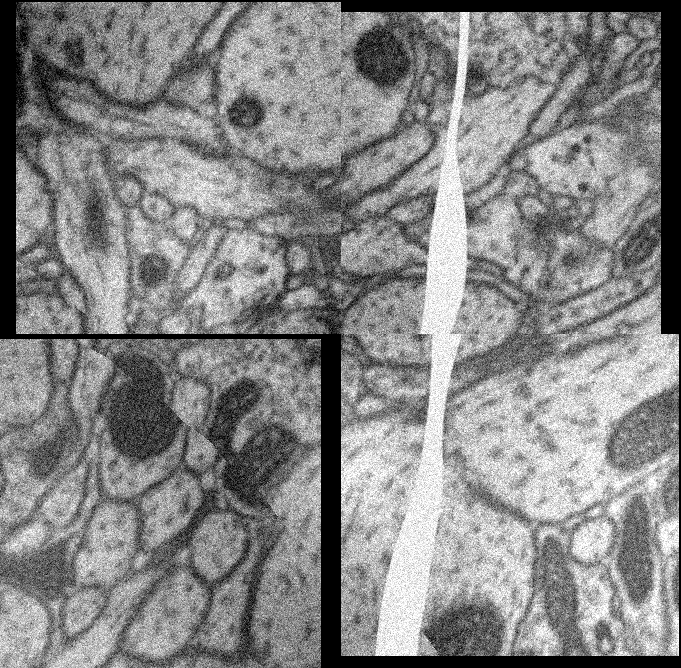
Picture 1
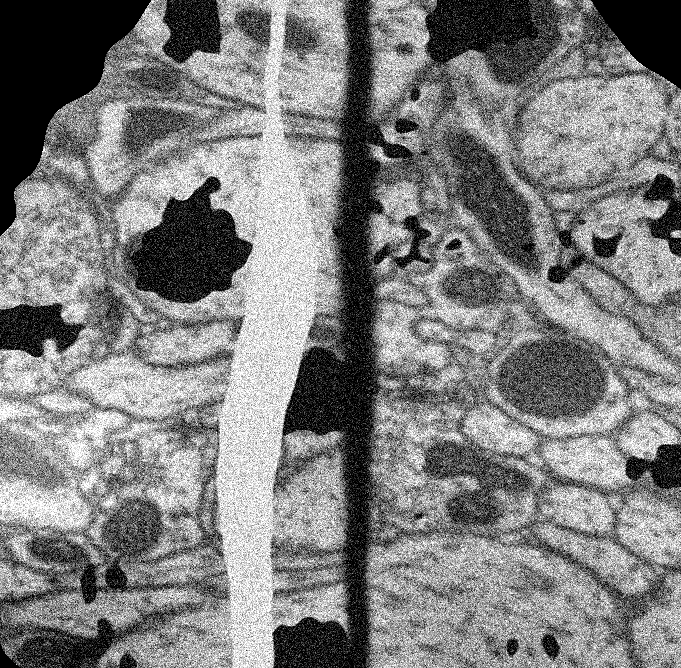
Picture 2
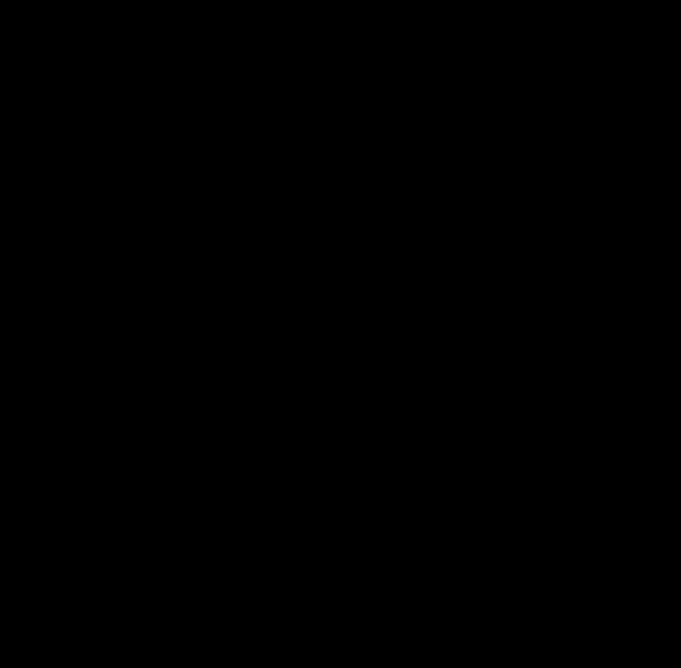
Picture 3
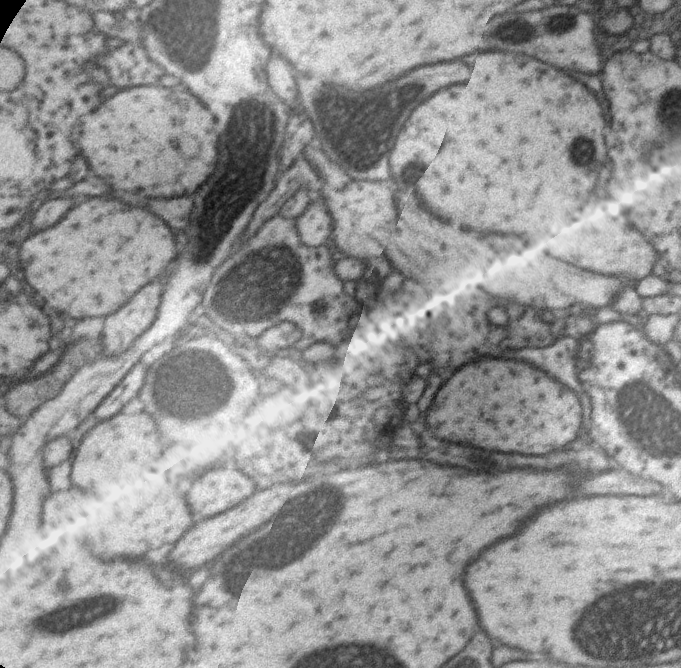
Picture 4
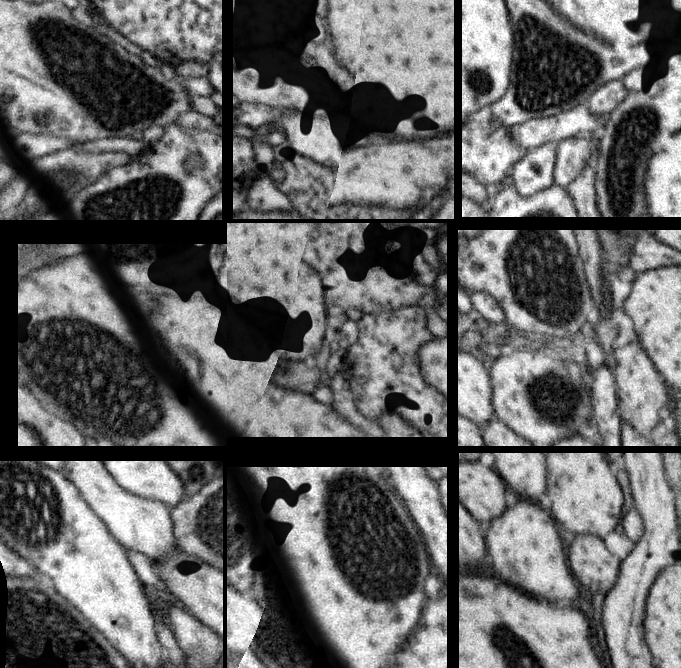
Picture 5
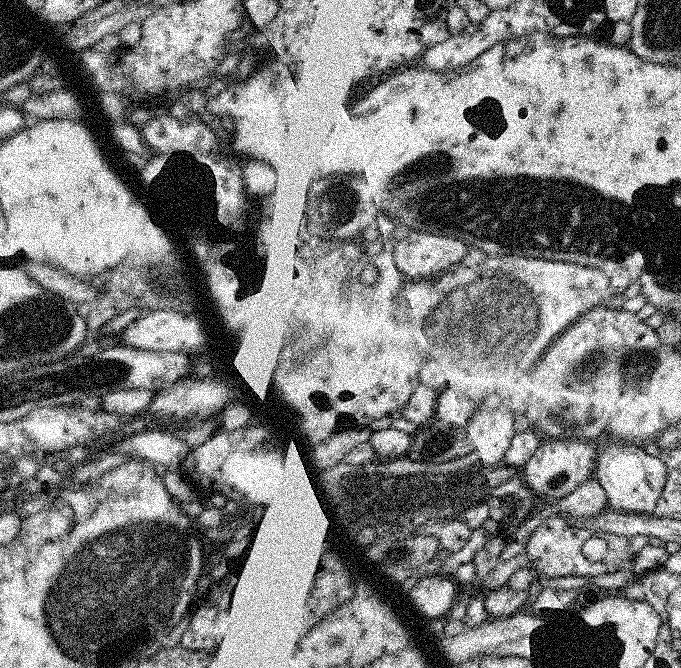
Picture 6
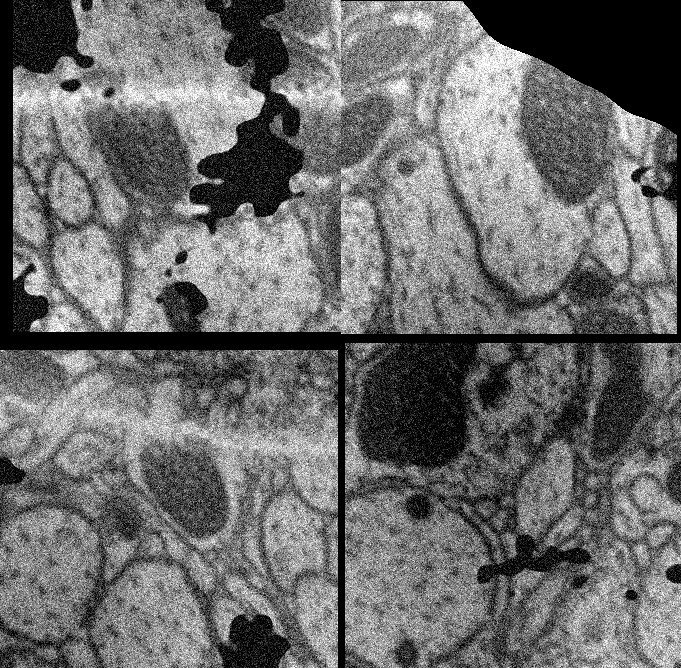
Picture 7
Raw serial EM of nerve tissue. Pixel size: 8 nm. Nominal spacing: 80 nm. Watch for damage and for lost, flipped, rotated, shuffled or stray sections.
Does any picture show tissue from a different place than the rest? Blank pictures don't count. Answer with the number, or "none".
6

